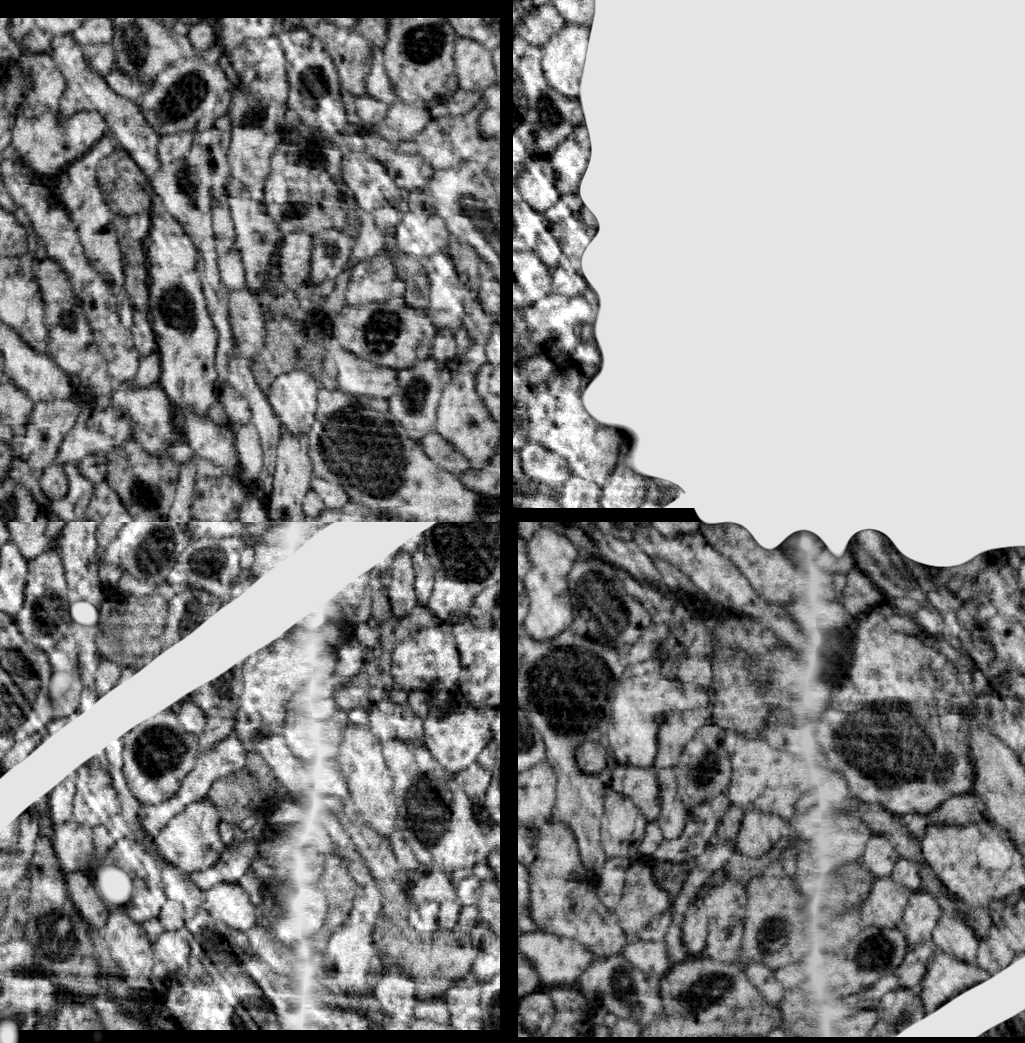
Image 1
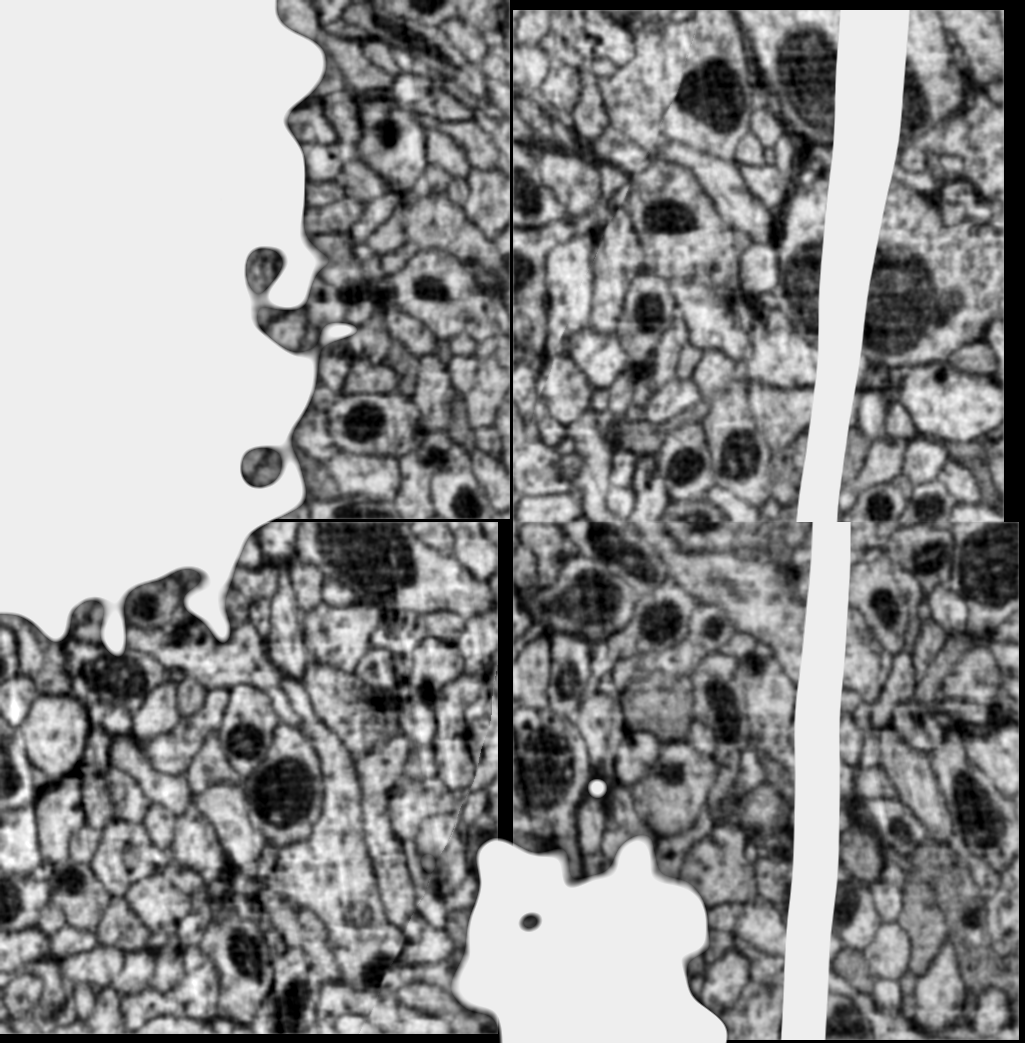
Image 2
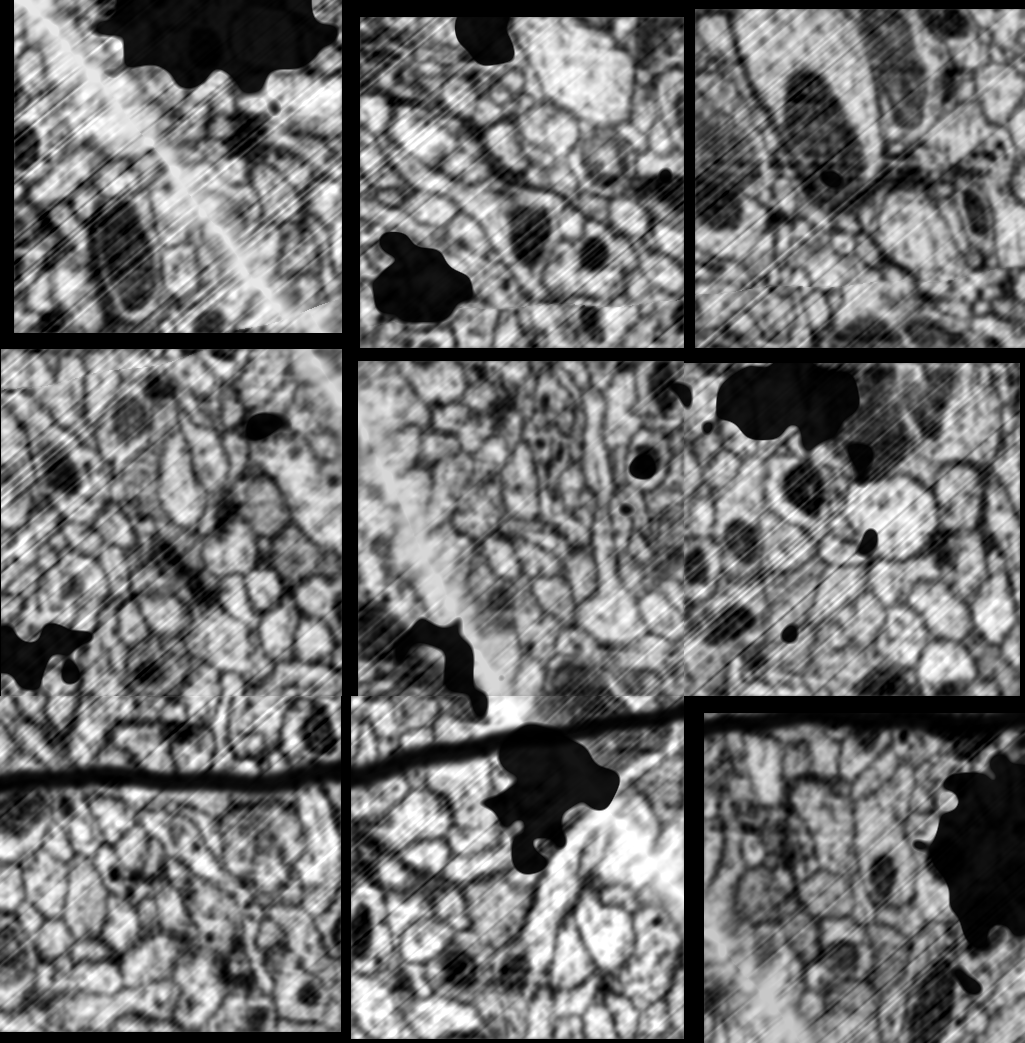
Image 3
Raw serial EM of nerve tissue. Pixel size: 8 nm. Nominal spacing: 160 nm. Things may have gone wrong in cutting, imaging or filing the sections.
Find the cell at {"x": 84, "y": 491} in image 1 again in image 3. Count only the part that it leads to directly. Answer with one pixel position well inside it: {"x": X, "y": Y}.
{"x": 75, "y": 593}

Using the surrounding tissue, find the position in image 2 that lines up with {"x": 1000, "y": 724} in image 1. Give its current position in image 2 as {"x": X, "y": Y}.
{"x": 990, "y": 273}

